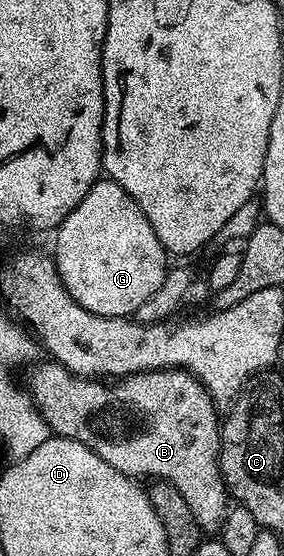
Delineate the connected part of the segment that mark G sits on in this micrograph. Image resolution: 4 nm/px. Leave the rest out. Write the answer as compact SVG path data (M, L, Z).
M109 177L99 178L92 185L90 192L64 217L62 224L56 228L54 239L54 251L52 258L62 278L62 283L68 289L68 293L84 309L88 309L97 315L103 315L109 319L120 319L133 316L156 293L156 289L162 287L162 282L168 270L168 253L160 245L160 237L156 237L156 229L148 225L148 217L132 201L120 185L116 185Z

